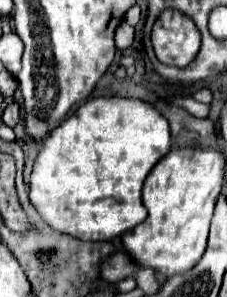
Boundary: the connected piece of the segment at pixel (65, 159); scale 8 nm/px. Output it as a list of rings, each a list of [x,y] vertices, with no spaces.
[[[128,97],[88,99],[42,141],[30,177],[30,203],[42,221],[60,233],[68,233],[80,241],[112,241],[146,219],[140,199],[142,183],[170,147],[168,121],[150,103]]]

